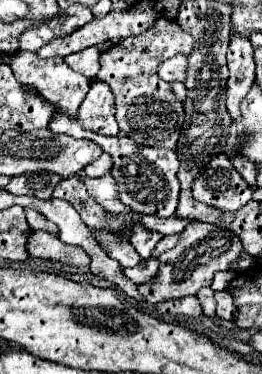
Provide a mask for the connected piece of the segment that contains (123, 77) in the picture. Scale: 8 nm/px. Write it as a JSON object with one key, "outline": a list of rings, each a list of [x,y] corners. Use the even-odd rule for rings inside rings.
{"outline":[[[160,17],[152,29],[140,37],[128,37],[100,55],[98,79],[106,81],[116,97],[116,121],[136,145],[174,149],[184,123],[184,107],[170,83],[158,77],[158,65],[174,55],[190,55],[194,39],[176,21]],[[128,113],[128,117],[126,117]]]}

